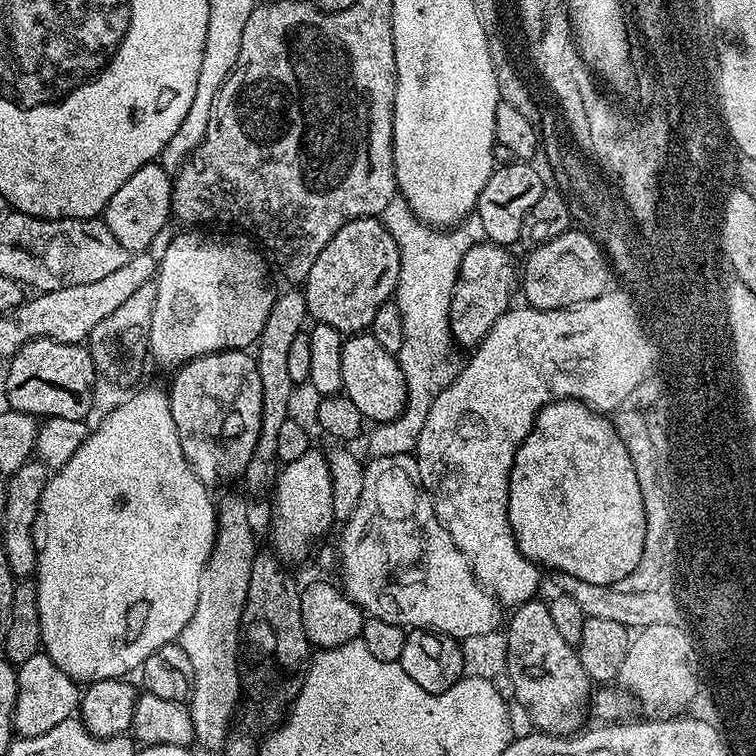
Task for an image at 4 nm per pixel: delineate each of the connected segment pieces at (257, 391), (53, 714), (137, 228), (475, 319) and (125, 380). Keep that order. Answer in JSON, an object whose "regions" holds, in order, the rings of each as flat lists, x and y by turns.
{"regions":[[[225,350,211,352,179,365,172,376,170,399,174,426,182,446,182,454,200,481,209,486,224,484,227,480,239,481,243,477,254,446,258,444,258,434,262,426,262,378,258,378,256,361,248,350]],[[43,650,36,652,34,658,26,658,26,662,16,668,16,701,12,711,15,735,23,738,46,734,46,730,54,730,58,722,73,719,80,707,81,695,81,685,69,678,64,670,58,670]],[[153,162,134,170,126,182,122,182,118,194,108,200,102,213,104,225,122,242,129,254,149,251,172,216,173,177,164,169,163,163]],[[477,242,462,258,448,315,453,341,461,349,475,349,482,338,486,338,490,326,494,326,494,322,498,322,498,318,502,318,502,314,508,311,513,303,512,295,515,292,517,295,518,260,516,264,515,258,508,252,511,251,503,244]],[[150,282,139,290,134,290,118,310,113,310,94,330,90,330,86,347,94,362,97,373,120,388,131,389,141,383,140,375,144,372,144,359,149,359,148,339,150,338,150,318,154,318,155,283]]]}

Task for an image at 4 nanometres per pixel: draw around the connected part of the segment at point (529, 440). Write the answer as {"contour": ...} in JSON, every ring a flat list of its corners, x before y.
{"contour":[[556,400,547,404,536,417,530,434,522,442,518,454,514,458,514,466,510,470,510,486,508,487,508,517,516,545,526,559,537,566,551,571,562,571,580,578,585,582,597,583,598,586,614,586,622,582,622,578,633,575,638,569,639,560,643,557,643,542,646,539,646,511,643,509,642,493,638,486,638,477,634,465,622,438,616,433,613,421,605,413,596,411,580,400]]}

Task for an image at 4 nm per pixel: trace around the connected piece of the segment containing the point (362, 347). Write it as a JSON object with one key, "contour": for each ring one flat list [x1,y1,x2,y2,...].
{"contour":[[352,334,345,339,342,346,342,382,343,395,348,396,350,402,358,406,358,410,362,410,365,421,385,424,398,418,398,414,402,414,406,406,406,378,400,369,400,361,393,353,382,350,382,346,378,346,378,342,370,334]]}

